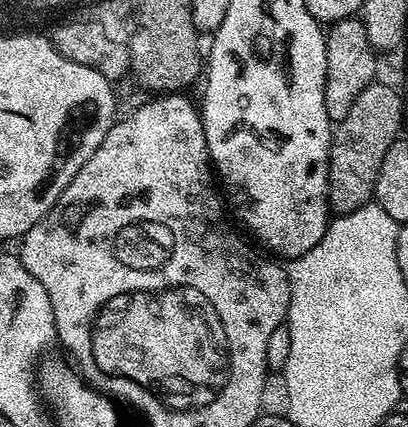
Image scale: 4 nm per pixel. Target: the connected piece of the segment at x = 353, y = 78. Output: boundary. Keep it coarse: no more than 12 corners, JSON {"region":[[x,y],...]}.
{"region":[[360,18],[328,24],[323,50],[330,121],[375,82],[378,52]]}

